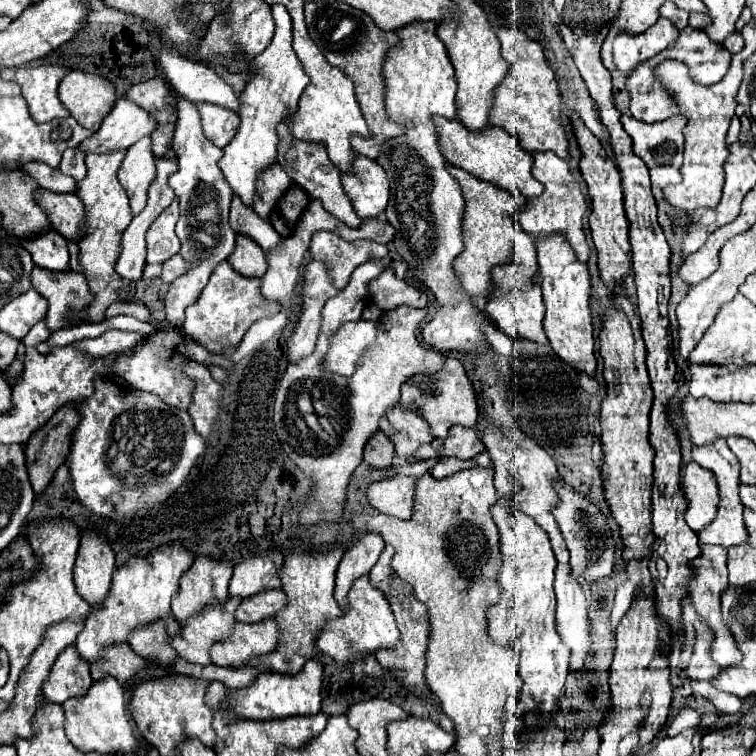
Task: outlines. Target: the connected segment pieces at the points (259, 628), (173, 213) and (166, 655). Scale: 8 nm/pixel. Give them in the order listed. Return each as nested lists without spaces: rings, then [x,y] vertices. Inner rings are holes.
[[[274,619],[268,623],[236,623],[228,643],[214,643],[212,663],[220,667],[242,667],[252,655],[264,655],[276,649],[280,629]]]
[[[178,199],[172,201],[172,205],[160,213],[160,217],[150,225],[146,233],[146,263],[164,263],[172,255],[178,253],[180,241],[174,233],[174,225],[178,221]]]
[[[170,613],[168,619],[160,619],[160,623],[152,623],[152,627],[132,631],[132,639],[128,639],[128,643],[140,657],[160,665],[170,665],[176,659],[176,651],[170,647],[168,639],[178,631],[180,623],[176,623],[174,615]]]

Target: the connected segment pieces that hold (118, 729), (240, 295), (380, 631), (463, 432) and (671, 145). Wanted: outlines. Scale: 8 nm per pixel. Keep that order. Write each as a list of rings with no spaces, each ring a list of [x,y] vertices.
[[[106,675],[100,681],[94,681],[88,689],[88,695],[84,699],[70,699],[68,703],[62,703],[64,709],[64,729],[68,739],[74,743],[80,751],[96,751],[100,755],[112,755],[112,753],[128,753],[134,755],[136,751],[136,737],[132,731],[128,707],[126,707],[126,695],[124,687],[110,675]]]
[[[220,263],[212,273],[208,285],[202,289],[198,301],[186,309],[184,331],[194,343],[202,345],[208,353],[220,355],[224,349],[236,347],[250,325],[262,317],[272,317],[280,313],[280,303],[264,299],[260,293],[260,279],[244,277],[232,269],[228,263]]]
[[[362,575],[352,583],[348,591],[348,607],[342,609],[344,615],[340,619],[332,619],[332,623],[324,623],[324,631],[316,639],[316,647],[328,653],[334,661],[360,661],[364,653],[376,653],[382,647],[394,647],[400,639],[400,631],[396,627],[392,609],[386,597],[370,583],[368,575]]]
[[[462,425],[452,427],[446,439],[434,439],[432,447],[438,453],[438,457],[458,457],[458,459],[472,459],[486,449],[484,443],[476,437],[476,429],[468,429]]]
[[[622,115],[620,121],[622,121],[626,133],[632,137],[634,153],[650,169],[652,185],[666,187],[670,183],[680,183],[680,163],[682,163],[682,151],[684,151],[682,129],[686,127],[686,117],[676,115],[676,117],[670,117],[670,119],[660,121],[660,123],[652,123],[652,125],[644,123],[644,121],[636,121],[632,115]]]

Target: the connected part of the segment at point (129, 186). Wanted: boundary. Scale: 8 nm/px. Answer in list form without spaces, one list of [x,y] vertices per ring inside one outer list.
[[[142,137],[132,147],[128,147],[126,157],[118,169],[118,181],[128,193],[132,215],[138,215],[146,205],[146,193],[156,177],[154,153],[150,147],[150,137]]]

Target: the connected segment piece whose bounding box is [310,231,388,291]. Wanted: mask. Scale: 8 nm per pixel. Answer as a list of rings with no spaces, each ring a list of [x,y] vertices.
[[[320,231],[310,241],[310,255],[312,259],[324,259],[324,263],[332,263],[332,283],[336,283],[336,289],[342,291],[358,265],[366,263],[370,257],[384,259],[388,249],[386,245],[370,239],[344,241],[330,231]]]

